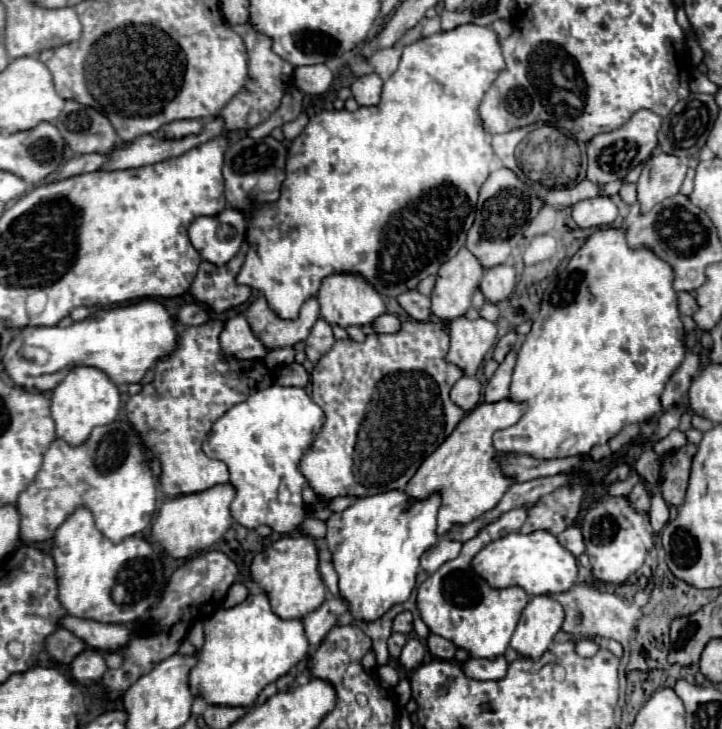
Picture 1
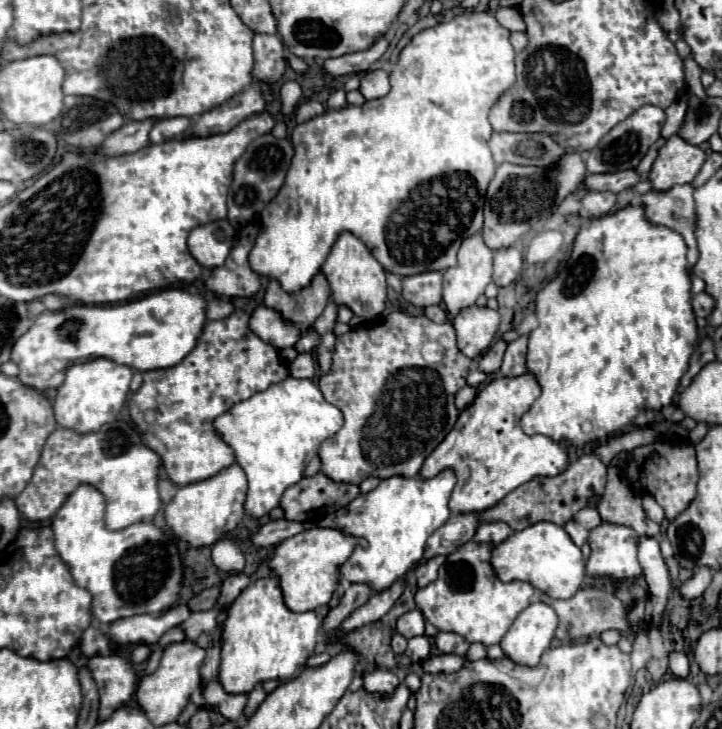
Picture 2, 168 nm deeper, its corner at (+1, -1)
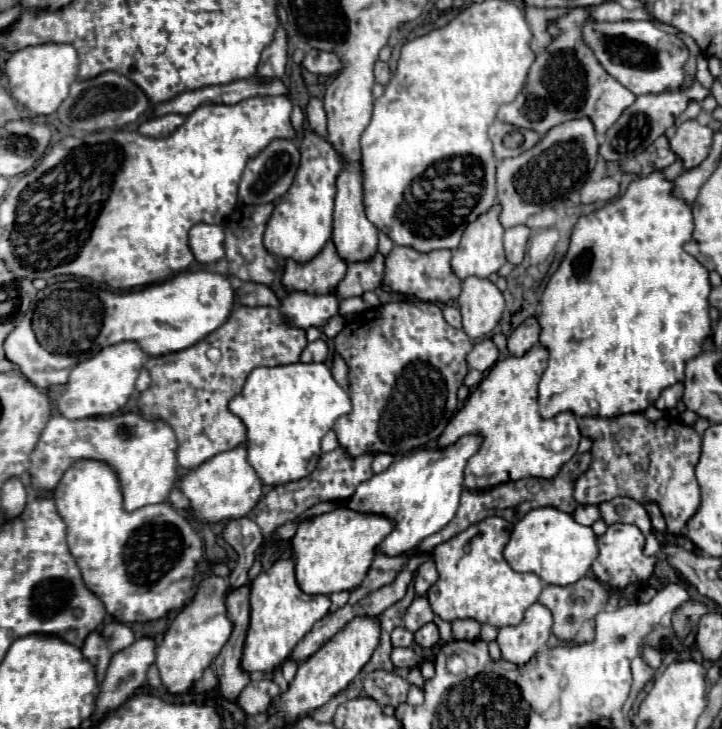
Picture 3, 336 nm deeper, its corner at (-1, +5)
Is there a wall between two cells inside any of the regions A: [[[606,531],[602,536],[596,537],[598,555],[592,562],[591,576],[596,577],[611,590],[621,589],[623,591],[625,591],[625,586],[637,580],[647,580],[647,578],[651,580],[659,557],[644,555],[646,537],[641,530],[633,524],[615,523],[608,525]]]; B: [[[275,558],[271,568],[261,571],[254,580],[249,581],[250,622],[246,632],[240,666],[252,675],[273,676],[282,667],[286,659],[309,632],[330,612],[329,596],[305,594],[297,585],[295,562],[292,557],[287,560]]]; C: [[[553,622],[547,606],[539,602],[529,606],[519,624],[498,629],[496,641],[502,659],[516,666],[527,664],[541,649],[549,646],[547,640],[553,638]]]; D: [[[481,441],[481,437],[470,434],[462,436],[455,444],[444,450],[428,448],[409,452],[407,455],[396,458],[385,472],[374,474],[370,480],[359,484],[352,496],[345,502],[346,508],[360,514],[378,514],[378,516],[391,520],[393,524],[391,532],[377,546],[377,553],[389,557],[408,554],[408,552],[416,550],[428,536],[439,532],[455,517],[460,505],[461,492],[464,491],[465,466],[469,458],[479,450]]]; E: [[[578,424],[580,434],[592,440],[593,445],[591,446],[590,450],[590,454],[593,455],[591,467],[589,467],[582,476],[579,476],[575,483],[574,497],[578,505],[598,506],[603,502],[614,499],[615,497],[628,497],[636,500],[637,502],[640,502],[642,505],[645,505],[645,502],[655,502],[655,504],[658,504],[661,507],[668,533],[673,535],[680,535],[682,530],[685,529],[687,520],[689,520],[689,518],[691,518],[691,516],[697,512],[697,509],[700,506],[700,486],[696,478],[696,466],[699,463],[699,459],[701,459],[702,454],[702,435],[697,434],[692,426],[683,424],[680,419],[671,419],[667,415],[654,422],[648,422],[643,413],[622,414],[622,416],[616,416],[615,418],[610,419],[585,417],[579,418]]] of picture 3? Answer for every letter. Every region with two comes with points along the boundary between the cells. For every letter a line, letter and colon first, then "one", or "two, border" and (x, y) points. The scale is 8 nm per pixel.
A: one
B: one
C: one
D: one
E: one

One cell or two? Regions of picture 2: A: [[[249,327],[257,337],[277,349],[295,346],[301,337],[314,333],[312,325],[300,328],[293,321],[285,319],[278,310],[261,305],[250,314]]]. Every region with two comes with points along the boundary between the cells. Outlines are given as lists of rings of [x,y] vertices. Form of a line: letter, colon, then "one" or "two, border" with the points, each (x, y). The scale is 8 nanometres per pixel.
A: one

